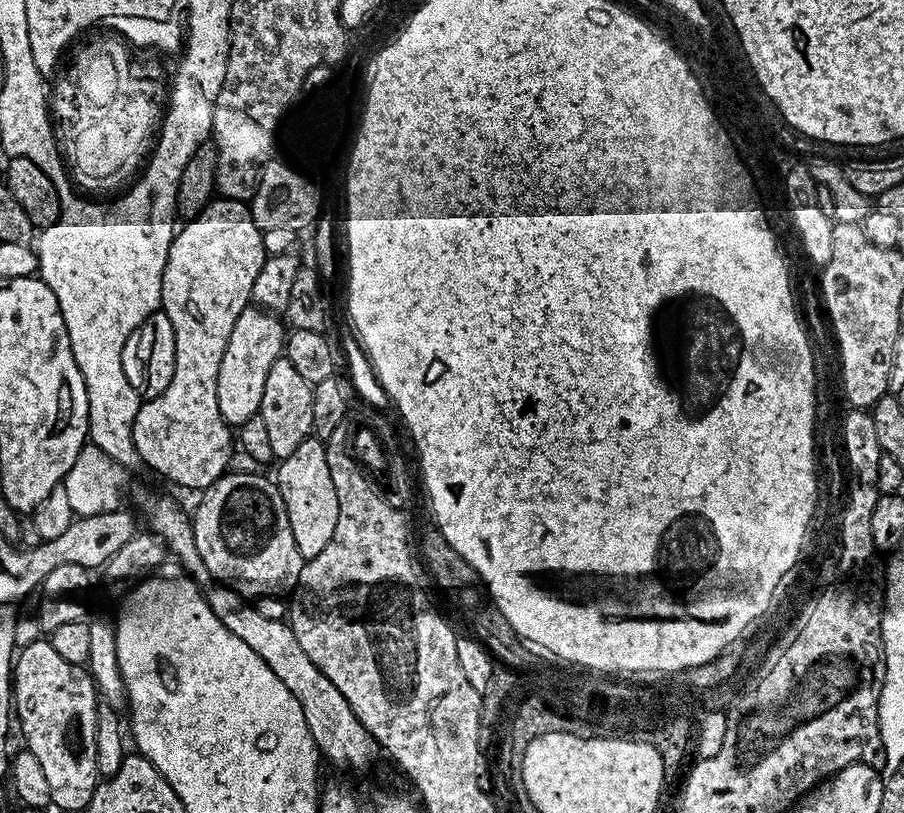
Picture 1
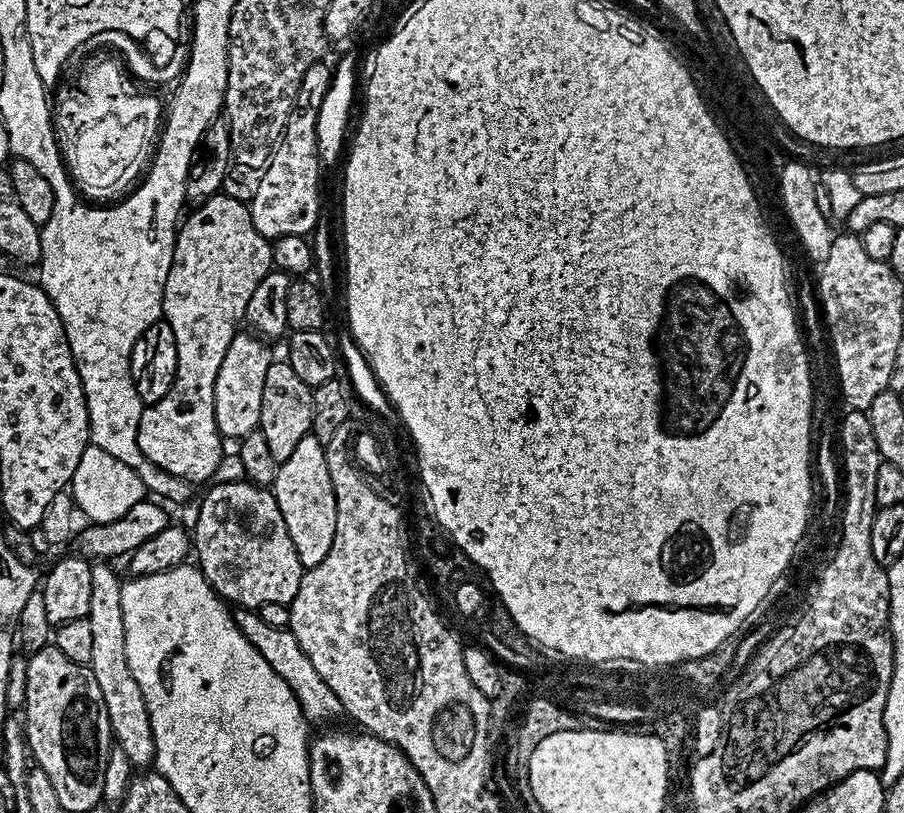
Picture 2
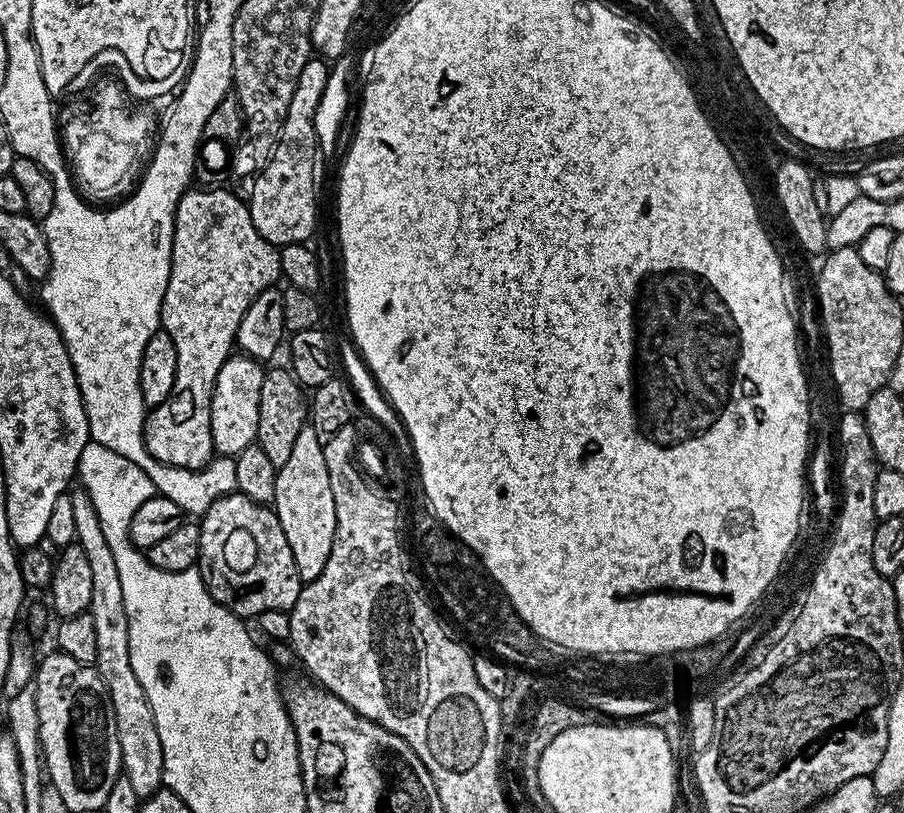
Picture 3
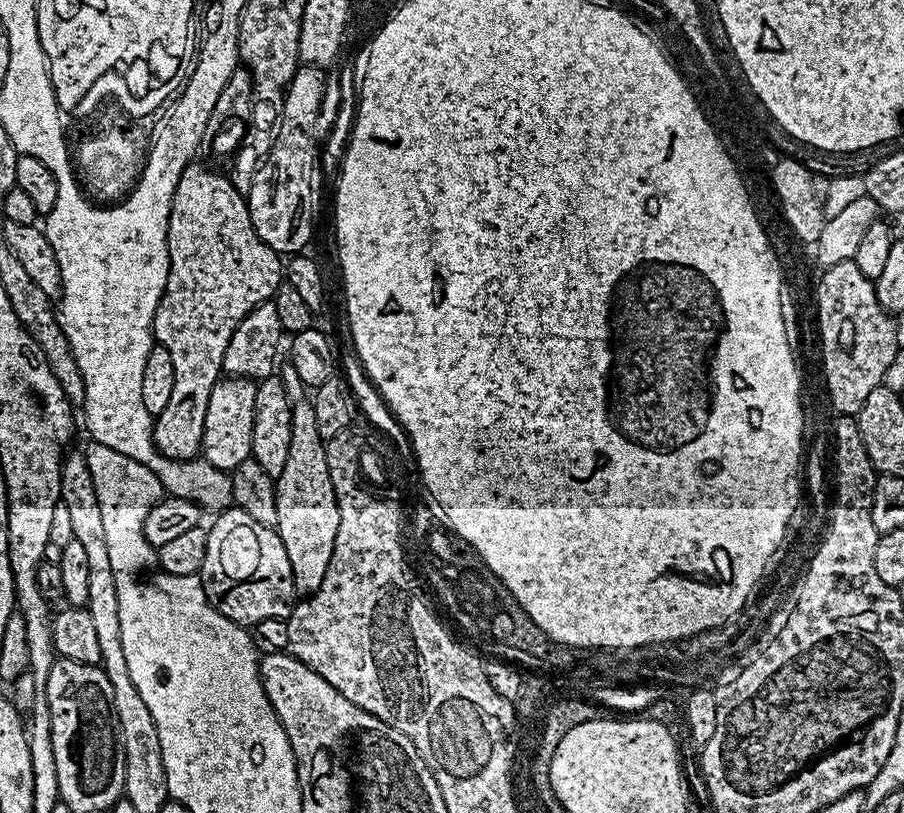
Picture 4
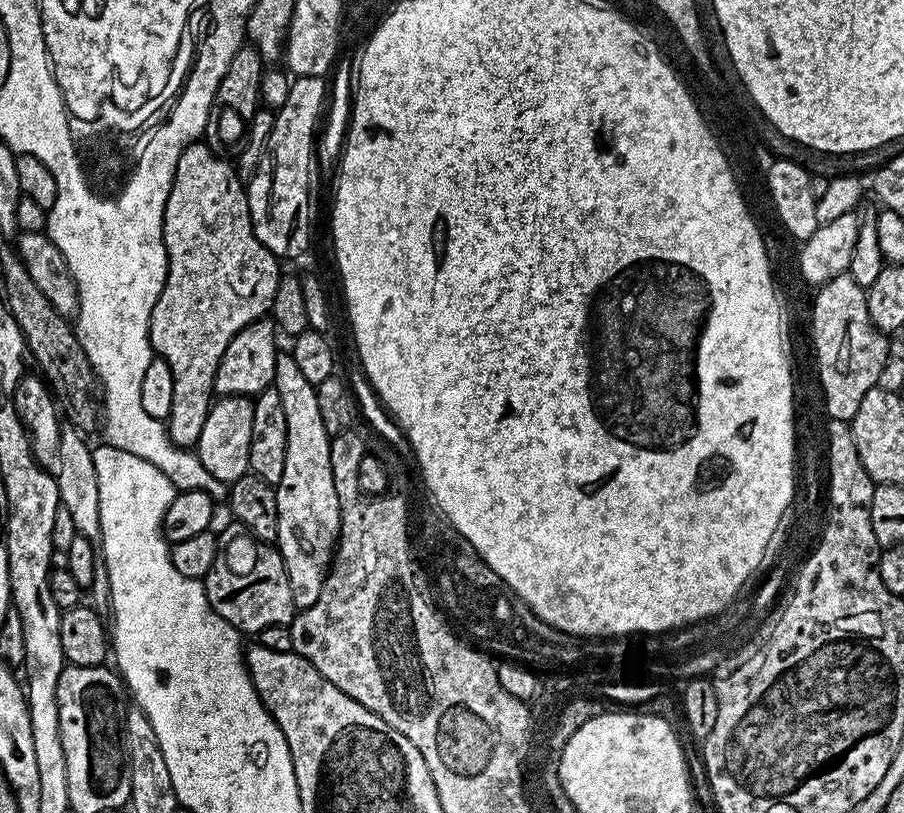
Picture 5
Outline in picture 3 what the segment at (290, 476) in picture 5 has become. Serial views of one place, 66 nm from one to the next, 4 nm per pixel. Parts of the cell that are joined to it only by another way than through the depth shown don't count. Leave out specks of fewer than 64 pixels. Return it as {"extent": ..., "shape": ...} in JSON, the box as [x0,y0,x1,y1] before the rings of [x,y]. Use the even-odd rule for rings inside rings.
{"extent":[275,426,336,581],"shape":[[[311,426],[305,427],[302,437],[302,456],[304,452],[304,504],[275,505],[276,517],[282,522],[286,542],[294,554],[294,566],[298,566],[301,581],[316,580],[326,567],[326,558],[330,558],[330,546],[334,546],[336,515],[334,514],[334,494],[330,494],[330,474],[326,470],[324,446],[314,434]]]}

